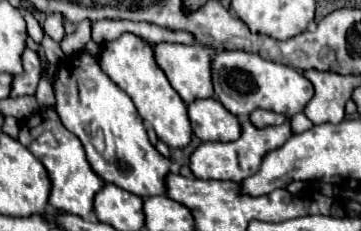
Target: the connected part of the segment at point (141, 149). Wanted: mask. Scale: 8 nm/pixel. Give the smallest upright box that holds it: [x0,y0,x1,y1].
[53,51,171,197]

